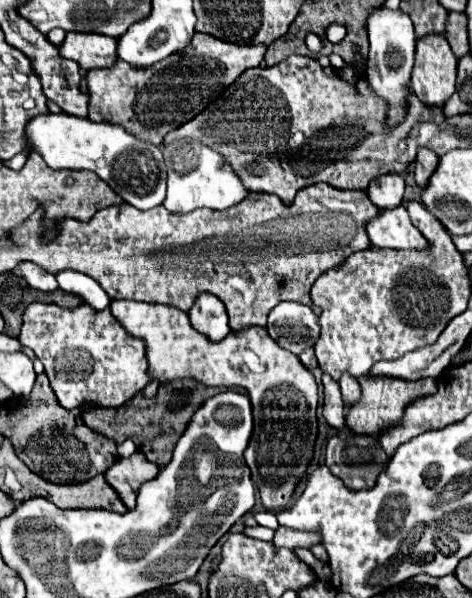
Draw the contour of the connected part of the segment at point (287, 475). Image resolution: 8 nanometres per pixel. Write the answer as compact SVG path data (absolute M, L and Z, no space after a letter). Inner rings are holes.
M112 301L114 317L122 327L146 343L148 375L160 383L192 377L204 385L242 385L252 403L254 431L244 451L252 481L260 489L268 511L286 509L294 489L304 475L318 433L316 403L318 387L314 375L298 363L294 353L282 349L264 327L248 327L230 333L222 343L212 343L192 329L188 315L166 305L138 301Z

